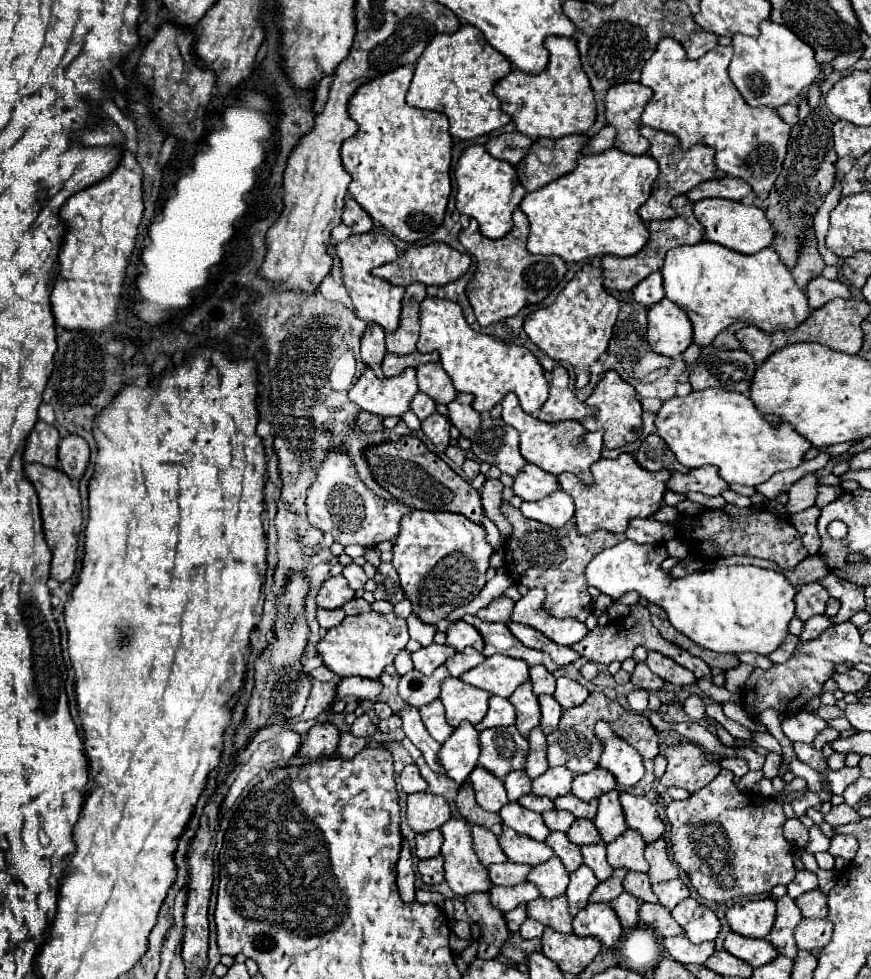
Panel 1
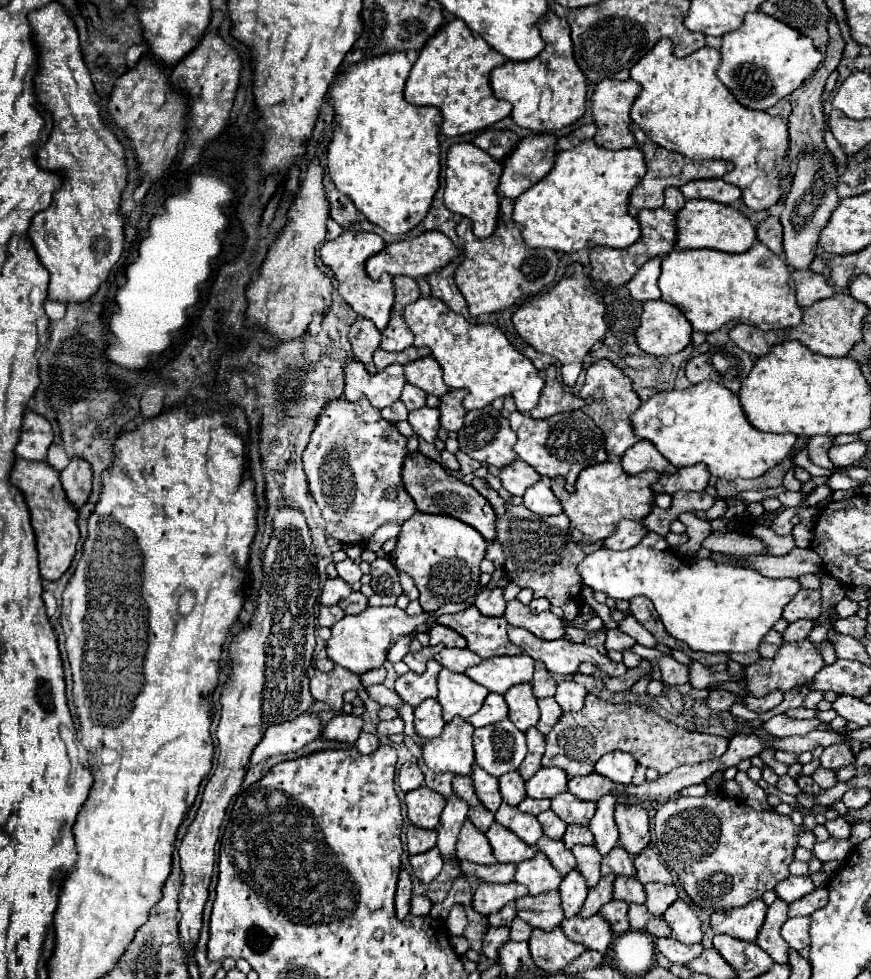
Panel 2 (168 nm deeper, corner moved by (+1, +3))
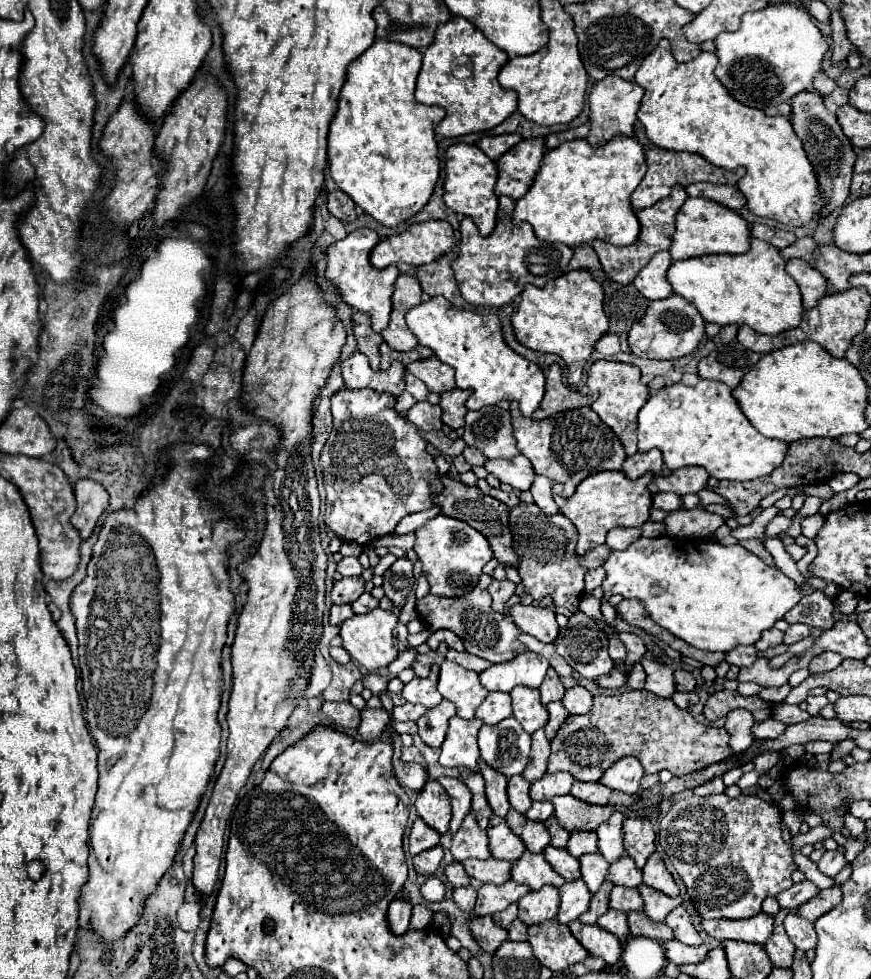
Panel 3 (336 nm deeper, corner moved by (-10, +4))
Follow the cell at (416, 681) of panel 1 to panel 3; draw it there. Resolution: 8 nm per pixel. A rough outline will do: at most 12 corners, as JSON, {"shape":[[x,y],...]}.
{"shape":[[438,665],[426,679],[414,677],[402,691],[408,703],[432,709],[438,693]]}

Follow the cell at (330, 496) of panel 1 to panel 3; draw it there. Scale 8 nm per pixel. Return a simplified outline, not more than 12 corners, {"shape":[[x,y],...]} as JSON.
{"shape":[[332,395],[324,523],[358,545],[440,493],[392,395]]}

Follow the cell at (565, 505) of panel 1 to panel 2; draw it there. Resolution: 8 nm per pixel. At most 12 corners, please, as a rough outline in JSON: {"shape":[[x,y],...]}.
{"shape":[[549,478],[533,484],[523,504],[541,516],[561,514]]}

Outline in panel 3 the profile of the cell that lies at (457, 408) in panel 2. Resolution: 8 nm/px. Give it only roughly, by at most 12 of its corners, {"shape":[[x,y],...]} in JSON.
{"shape":[[450,389],[440,395],[442,421],[460,429],[466,415],[468,389]]}

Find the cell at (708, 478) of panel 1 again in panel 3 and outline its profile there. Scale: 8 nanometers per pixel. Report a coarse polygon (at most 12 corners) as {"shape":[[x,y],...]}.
{"shape":[[682,467],[668,477],[654,477],[652,495],[674,491],[686,495],[702,491],[708,473],[702,467]]}

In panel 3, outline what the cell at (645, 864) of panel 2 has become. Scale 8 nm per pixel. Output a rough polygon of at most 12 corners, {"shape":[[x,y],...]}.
{"shape":[[654,853],[642,869],[644,883],[676,897],[678,885],[662,857]]}

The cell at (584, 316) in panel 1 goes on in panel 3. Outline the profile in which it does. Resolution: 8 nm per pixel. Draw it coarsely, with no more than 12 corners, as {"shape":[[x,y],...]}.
{"shape":[[588,271],[528,285],[510,321],[520,345],[582,377],[608,333]]}

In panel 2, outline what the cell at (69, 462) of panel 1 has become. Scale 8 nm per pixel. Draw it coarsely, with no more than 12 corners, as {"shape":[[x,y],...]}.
{"shape":[[71,458],[61,472],[67,498],[79,508],[91,492],[91,464]]}

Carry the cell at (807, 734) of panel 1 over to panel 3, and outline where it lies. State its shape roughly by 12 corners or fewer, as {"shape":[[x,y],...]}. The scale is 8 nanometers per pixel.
{"shape":[[770,717],[754,723],[754,739],[776,739],[786,729],[784,723]]}

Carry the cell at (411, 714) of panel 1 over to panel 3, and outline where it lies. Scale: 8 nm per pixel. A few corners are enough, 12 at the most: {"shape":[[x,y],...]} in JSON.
{"shape":[[386,671],[364,675],[362,683],[374,695],[386,691]]}

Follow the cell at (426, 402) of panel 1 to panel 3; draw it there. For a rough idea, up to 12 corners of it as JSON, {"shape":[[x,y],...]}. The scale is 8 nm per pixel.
{"shape":[[404,373],[406,391],[424,401],[428,395],[426,385],[412,373]]}

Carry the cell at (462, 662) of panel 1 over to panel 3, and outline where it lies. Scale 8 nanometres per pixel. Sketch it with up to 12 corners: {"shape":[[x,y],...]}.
{"shape":[[448,649],[446,659],[482,673],[492,665],[476,655]]}

